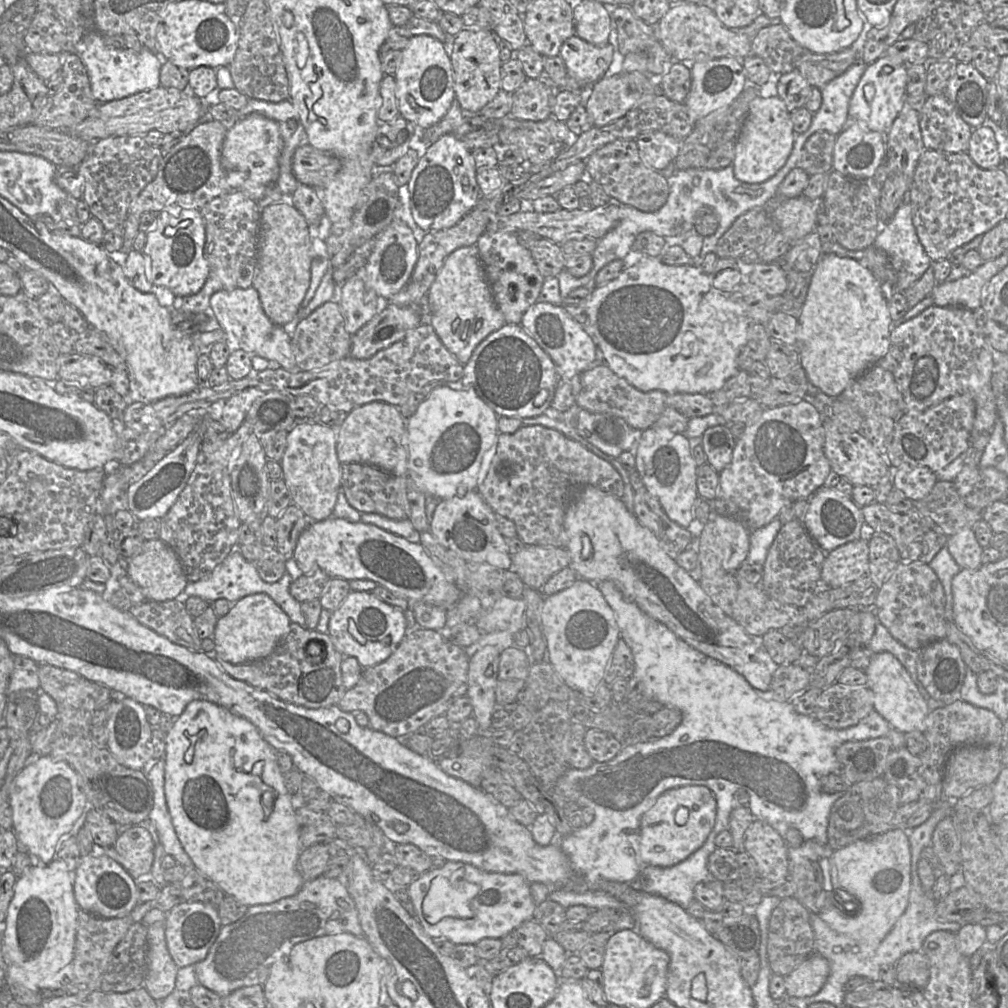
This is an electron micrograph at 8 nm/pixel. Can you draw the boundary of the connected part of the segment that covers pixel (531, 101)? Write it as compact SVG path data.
M526 78L513 93L511 117L533 122L544 121L552 116L555 96L544 79Z

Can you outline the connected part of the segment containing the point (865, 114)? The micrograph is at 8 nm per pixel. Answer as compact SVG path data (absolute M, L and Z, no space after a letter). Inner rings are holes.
M887 54L867 65L848 107L848 119L865 121L867 128L871 131L880 132L886 136L894 120L898 116L906 99L906 87L908 83L908 68L903 64L893 62ZM872 84L875 94L871 101L867 101L864 95L865 86Z

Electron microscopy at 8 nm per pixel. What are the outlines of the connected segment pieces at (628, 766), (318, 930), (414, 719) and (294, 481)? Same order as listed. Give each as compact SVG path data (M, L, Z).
M604 580L597 585L615 614L620 637L631 649L634 659L632 675L642 683L645 697L677 709L681 713L681 721L671 733L663 737L623 746L610 760L594 762L583 769L569 768L553 785L553 792L564 801L593 811L591 823L557 839L557 844L567 856L577 879L619 883L636 881L645 866L640 855L642 816L665 791L687 785L703 785L714 794L717 815L711 833L728 829L730 816L739 807L736 792L744 789L749 794L749 809L754 819L772 826L784 823L798 829L805 841L814 840L828 845L831 808L842 793L823 792L821 785L823 778L839 772L837 748L849 741L887 736L891 730L890 724L873 709L854 726L845 729L828 728L810 716L797 713L783 697L774 695L769 690L754 689L734 669L691 647L627 599L613 582Z
M322 875L305 882L295 895L271 904L250 906L238 921L222 926L205 959L194 965L197 983L224 999L238 988L258 984L259 971L288 955L294 945L342 933L364 936L357 908L341 880Z
M413 628L406 633L389 658L375 666L363 669L358 683L346 690L337 706L344 712L362 711L367 715L371 728L394 738L404 739L420 731L432 718L445 714L456 699L466 695L468 664L469 658L463 647L438 631Z
M322 422L294 424L288 433L287 446L280 464L292 504L298 506L310 522L331 517L342 480L342 464L337 455L333 427Z

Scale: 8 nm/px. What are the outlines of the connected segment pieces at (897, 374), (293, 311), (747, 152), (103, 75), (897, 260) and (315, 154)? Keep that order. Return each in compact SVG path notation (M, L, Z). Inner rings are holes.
M929 306L891 331L888 352L878 363L893 374L905 411L921 412L951 396L970 394L976 404L972 448L984 451L998 419L991 387L994 360L974 311L964 307Z
M283 200L262 208L260 221L259 252L255 267L253 287L259 294L262 307L267 317L274 324L284 326L298 315L301 303L310 285L312 262L310 227L304 216L293 207L292 203L287 203Z
M755 97L749 105L749 112L741 128L735 146L732 162L737 180L749 184L758 184L773 177L786 163L793 147L795 132L791 121L791 112L778 97Z
M90 28L84 34L74 52L81 58L89 76L92 94L99 102L119 100L161 86L162 59L157 53L147 49L142 48L140 51L133 51L126 47L111 48L105 44L103 34Z
M908 201L903 202L887 222L882 223L874 243L870 245L872 247L882 249L889 256L897 273L896 291L904 292L932 265L932 260L918 238L913 224L912 207Z
M306 144L295 150L292 172L297 181L314 189L323 189L341 169L341 160L332 152Z

